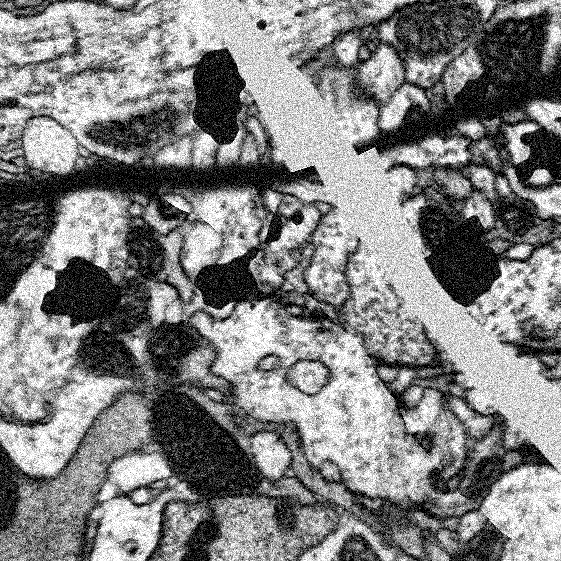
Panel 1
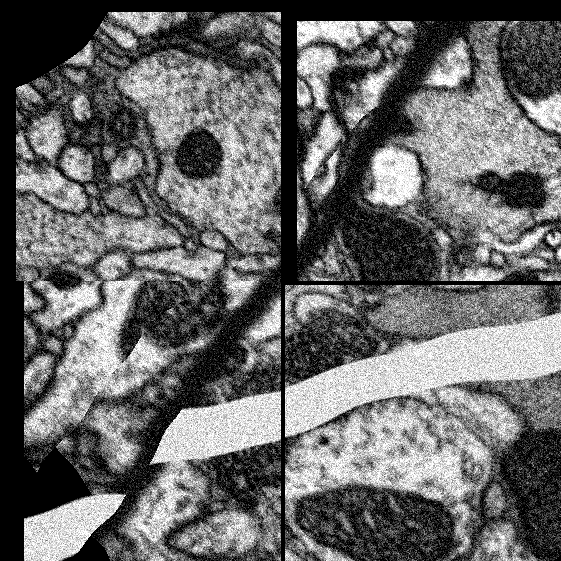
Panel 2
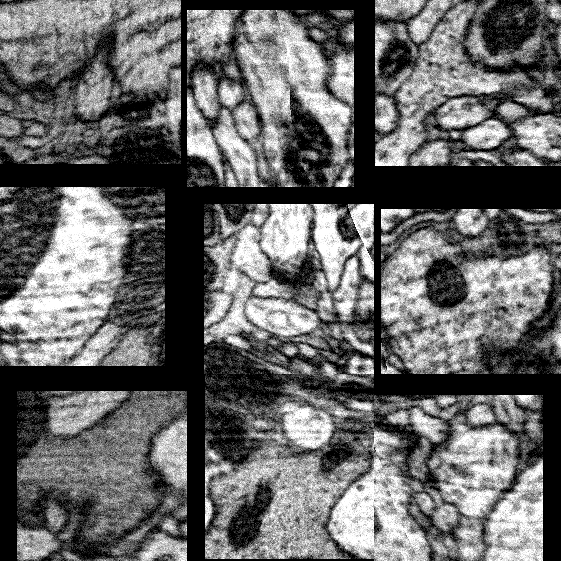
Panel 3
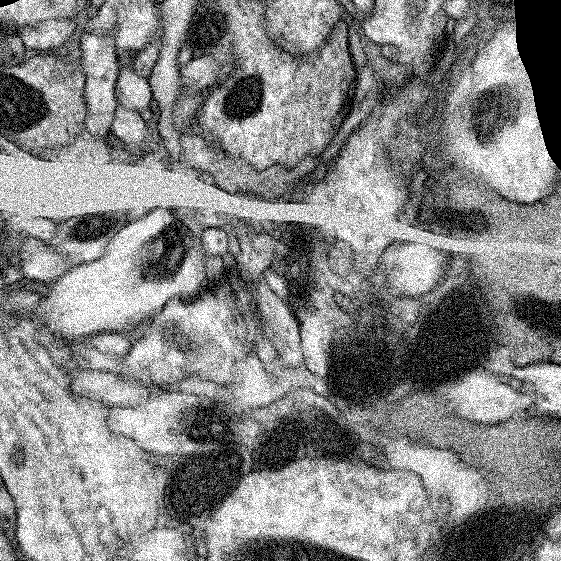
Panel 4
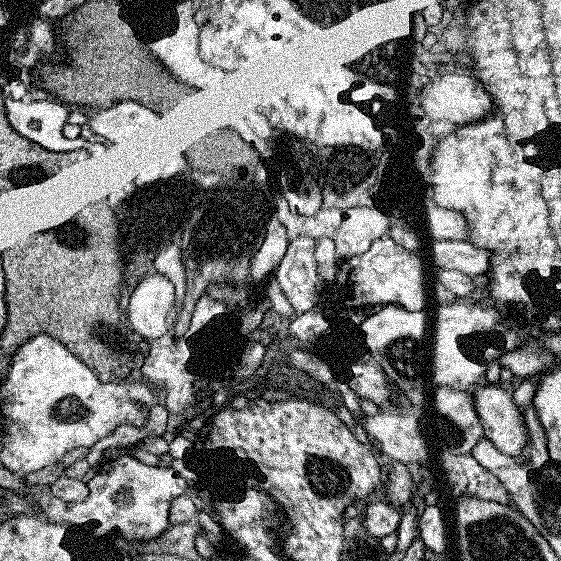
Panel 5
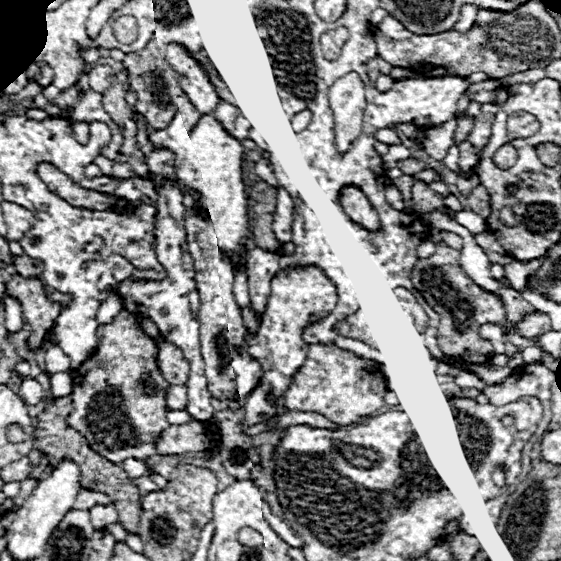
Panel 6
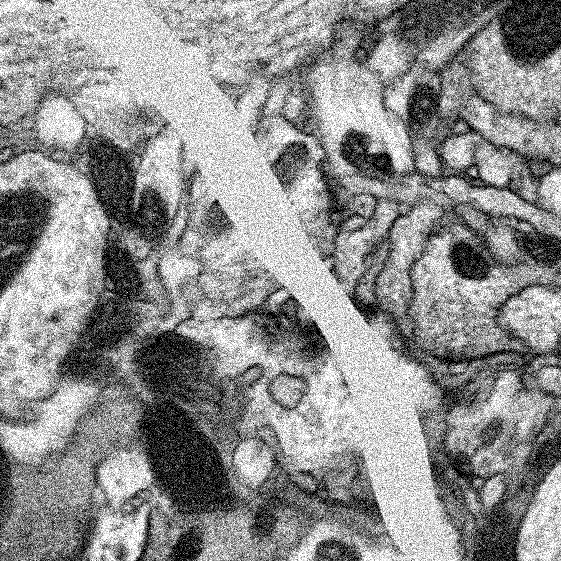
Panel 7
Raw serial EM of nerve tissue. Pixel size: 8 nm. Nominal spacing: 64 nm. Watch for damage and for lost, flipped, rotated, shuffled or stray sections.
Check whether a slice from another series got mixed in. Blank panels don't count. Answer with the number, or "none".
6

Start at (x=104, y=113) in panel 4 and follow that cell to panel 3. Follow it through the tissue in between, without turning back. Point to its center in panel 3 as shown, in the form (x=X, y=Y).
(x=509, y=111)

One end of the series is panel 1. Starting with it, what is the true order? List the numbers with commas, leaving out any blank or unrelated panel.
1, 7, 4, 5, 3, 2

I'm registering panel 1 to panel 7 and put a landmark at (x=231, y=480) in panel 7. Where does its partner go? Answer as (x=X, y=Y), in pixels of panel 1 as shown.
(x=254, y=460)

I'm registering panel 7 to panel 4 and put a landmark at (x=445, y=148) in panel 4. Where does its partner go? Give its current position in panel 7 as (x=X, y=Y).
(x=325, y=510)

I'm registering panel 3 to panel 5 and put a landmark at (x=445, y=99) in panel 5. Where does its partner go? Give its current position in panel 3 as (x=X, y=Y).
(x=90, y=110)

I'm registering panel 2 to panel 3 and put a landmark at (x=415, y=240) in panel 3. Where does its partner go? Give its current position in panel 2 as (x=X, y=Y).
(x=175, y=200)

